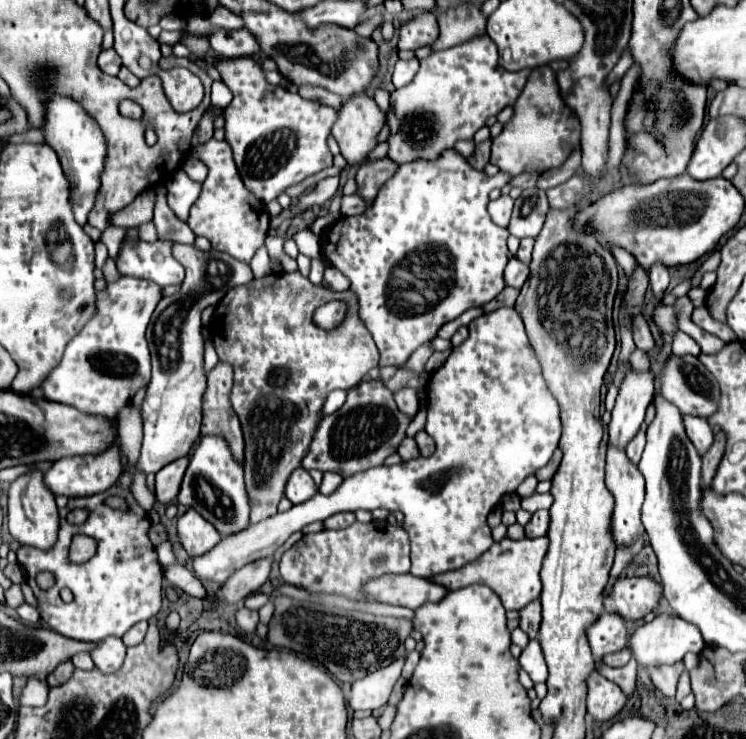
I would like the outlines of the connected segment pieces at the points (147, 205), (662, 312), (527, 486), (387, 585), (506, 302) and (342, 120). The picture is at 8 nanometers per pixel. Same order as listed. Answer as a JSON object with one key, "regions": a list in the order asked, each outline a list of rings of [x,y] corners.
{"regions":[[[[146,189],[144,193],[138,195],[138,199],[130,205],[130,207],[124,207],[120,213],[114,213],[112,215],[112,225],[118,225],[118,227],[138,227],[142,223],[148,223],[152,221],[152,209],[154,209],[154,201],[156,201],[156,195],[152,189]]],[[[664,305],[656,307],[656,311],[652,313],[652,319],[662,333],[672,333],[674,335],[676,329],[678,329],[676,327],[676,315],[674,315],[672,307],[664,307]]],[[[531,475],[531,477],[527,477],[522,482],[522,485],[520,485],[520,487],[518,487],[517,494],[521,498],[531,496],[532,494],[535,493],[537,483],[538,483],[538,481],[537,481],[535,475]]],[[[412,573],[382,575],[382,579],[368,583],[366,591],[370,591],[370,595],[374,595],[374,599],[380,603],[402,605],[408,609],[418,609],[424,603],[440,603],[448,595],[446,587],[422,577],[414,577]]],[[[504,287],[504,291],[500,295],[496,295],[492,301],[488,301],[482,309],[484,309],[484,313],[490,313],[490,311],[496,311],[498,307],[514,307],[516,297],[518,297],[518,289]]],[[[354,93],[344,99],[332,125],[332,135],[340,145],[348,165],[358,165],[376,147],[376,135],[384,127],[384,113],[368,93]]]]}

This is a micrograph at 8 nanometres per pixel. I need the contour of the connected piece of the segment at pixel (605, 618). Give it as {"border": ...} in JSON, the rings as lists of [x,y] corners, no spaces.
{"border":[[[602,611],[600,617],[586,631],[594,659],[602,659],[608,653],[614,653],[628,645],[628,627],[626,619],[618,613]]]}

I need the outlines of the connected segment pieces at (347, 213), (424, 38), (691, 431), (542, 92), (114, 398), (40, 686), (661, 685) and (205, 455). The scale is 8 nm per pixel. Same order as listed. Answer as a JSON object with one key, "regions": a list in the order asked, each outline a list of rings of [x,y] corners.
{"regions":[[[[350,195],[350,197],[342,197],[340,203],[340,211],[344,217],[352,217],[352,215],[362,215],[366,211],[366,203],[362,201],[360,195]]],[[[432,11],[416,15],[410,21],[402,23],[398,49],[418,49],[430,45],[438,37],[438,21]]],[[[682,415],[682,421],[684,421],[684,427],[686,427],[686,435],[688,435],[688,439],[694,443],[694,447],[698,449],[698,453],[704,455],[704,451],[708,451],[710,443],[714,441],[712,427],[706,423],[704,417]]],[[[544,65],[532,71],[530,81],[514,103],[512,119],[504,125],[502,133],[492,139],[490,163],[498,165],[500,171],[510,175],[520,175],[524,171],[544,173],[552,167],[560,167],[566,161],[572,147],[578,145],[578,135],[578,117],[574,117],[574,113],[564,105],[556,83],[556,73]]],[[[120,277],[108,283],[104,291],[98,291],[96,315],[70,339],[64,357],[42,381],[44,397],[70,403],[92,415],[116,417],[118,407],[150,381],[150,351],[144,333],[160,297],[156,283],[136,277]]],[[[28,677],[26,687],[22,689],[20,695],[20,705],[32,705],[32,707],[40,707],[42,703],[46,703],[46,695],[48,695],[48,683],[46,679],[38,679],[38,677]]],[[[676,663],[676,665],[662,665],[662,667],[650,667],[650,679],[656,685],[656,689],[660,693],[664,693],[666,697],[674,697],[676,693],[676,683],[680,673],[684,671],[684,663]]],[[[202,437],[186,469],[180,489],[180,501],[194,501],[192,507],[202,513],[222,537],[244,531],[250,525],[250,503],[244,487],[244,473],[242,467],[234,463],[234,457],[230,455],[224,439]]]]}

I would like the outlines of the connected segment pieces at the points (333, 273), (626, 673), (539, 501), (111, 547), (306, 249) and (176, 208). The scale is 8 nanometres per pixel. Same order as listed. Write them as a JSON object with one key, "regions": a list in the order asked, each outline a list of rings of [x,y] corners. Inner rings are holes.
{"regions":[[[[334,267],[332,269],[328,269],[326,271],[326,281],[332,285],[332,289],[340,289],[340,291],[346,291],[348,289],[348,281],[346,281],[346,277],[340,273],[340,271],[336,271]]],[[[634,659],[626,667],[618,667],[618,669],[608,667],[604,661],[600,661],[596,665],[596,671],[600,675],[604,675],[606,679],[610,679],[612,683],[616,683],[626,695],[630,695],[636,687],[636,661]]],[[[536,493],[536,495],[528,497],[528,499],[522,499],[522,509],[526,509],[528,513],[536,513],[540,509],[548,509],[550,505],[552,505],[552,495],[550,493],[544,493],[544,495]]],[[[110,487],[104,493],[96,493],[82,499],[70,499],[66,509],[60,511],[60,531],[58,543],[50,551],[34,551],[34,547],[20,547],[18,561],[26,571],[26,581],[32,587],[38,603],[42,621],[70,639],[98,643],[100,637],[116,635],[122,637],[134,623],[142,619],[150,619],[160,611],[162,603],[162,567],[156,559],[156,551],[148,539],[150,519],[148,515],[134,503],[130,491],[118,491],[118,487]],[[108,497],[122,497],[128,503],[128,509],[114,509],[104,503]],[[84,507],[90,509],[90,517],[84,525],[68,523],[68,511]],[[76,533],[90,535],[98,541],[96,555],[78,565],[68,559],[70,539]],[[42,571],[50,571],[56,577],[54,587],[40,589],[36,585],[36,575]],[[68,587],[74,593],[72,603],[64,603],[60,599],[60,589]]],[[[310,229],[297,232],[292,239],[296,241],[296,245],[298,245],[298,249],[300,249],[302,255],[306,255],[306,257],[310,257],[310,259],[318,259],[318,261],[324,263],[324,267],[330,267],[330,265],[326,263],[326,259],[322,257],[320,237],[314,235]]],[[[182,165],[174,171],[170,183],[168,183],[168,205],[176,213],[178,219],[186,221],[186,215],[190,207],[194,205],[194,199],[200,197],[202,183],[190,179],[190,175],[182,169]]]]}

